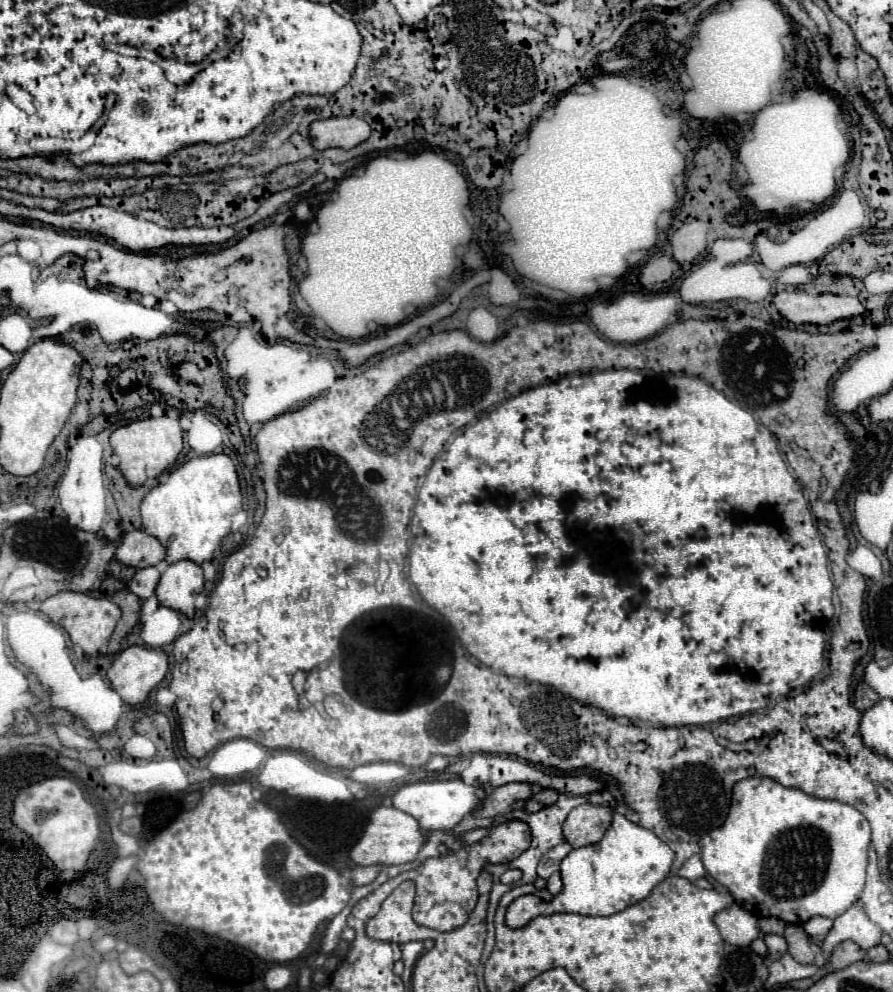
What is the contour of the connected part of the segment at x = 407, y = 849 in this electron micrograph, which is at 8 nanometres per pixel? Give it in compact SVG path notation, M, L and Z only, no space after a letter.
M379 806L375 810L371 810L363 836L349 850L349 858L353 860L353 864L359 864L359 866L405 864L405 862L411 862L417 858L417 852L423 846L423 842L425 842L425 832L419 828L419 824L415 824L415 818L407 816L405 812L399 812L393 806L389 806L389 808Z

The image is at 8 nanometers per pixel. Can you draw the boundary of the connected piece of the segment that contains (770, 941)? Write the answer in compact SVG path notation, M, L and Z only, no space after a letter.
M767 934L765 936L765 944L769 948L769 958L775 960L775 956L781 956L785 952L785 938L783 936L775 936L775 934Z

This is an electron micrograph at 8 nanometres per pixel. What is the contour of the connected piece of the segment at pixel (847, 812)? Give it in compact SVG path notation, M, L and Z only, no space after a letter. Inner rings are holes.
M755 776L755 778L747 778L747 780L739 782L739 784L735 784L735 792L733 792L733 800L731 800L731 812L729 812L727 820L723 822L723 826L715 828L715 832L707 832L707 836L703 836L703 840L699 840L699 846L701 846L701 858L703 858L705 870L707 870L719 884L723 884L723 886L731 892L731 896L735 898L735 902L737 902L739 906L743 906L747 912L751 912L751 914L757 916L757 918L775 916L775 918L785 920L787 924L797 924L797 926L801 926L801 924L805 924L805 922L807 922L809 918L813 918L813 916L825 916L825 918L831 918L831 920L833 920L833 918L837 918L839 914L843 914L847 908L851 908L851 906L859 900L859 896L863 894L865 884L867 884L867 877L865 882L865 868L867 868L867 848L869 848L869 840L871 840L871 828L869 828L869 822L867 822L867 818L865 818L861 812L857 812L855 808L851 808L851 806L847 806L847 804L841 804L841 802L837 802L837 800L819 800L819 798L811 798L811 796L803 794L803 792L797 790L797 788L783 788L779 782L775 782L775 780L771 780L771 778L759 778L759 776Z

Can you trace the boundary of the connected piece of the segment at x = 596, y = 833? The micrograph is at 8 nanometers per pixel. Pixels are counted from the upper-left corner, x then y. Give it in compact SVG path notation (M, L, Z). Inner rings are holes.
M581 804L563 822L563 836L573 848L595 844L611 826L611 810L605 806Z

